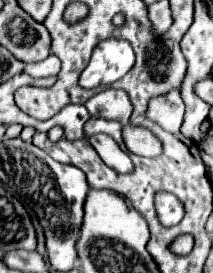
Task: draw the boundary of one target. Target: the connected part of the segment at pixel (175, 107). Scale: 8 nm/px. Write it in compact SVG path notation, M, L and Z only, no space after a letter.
M171 90L165 96L157 96L149 102L149 108L145 116L153 122L157 122L163 130L177 134L181 124L183 124L183 114L185 114L185 104L181 100L179 90Z

